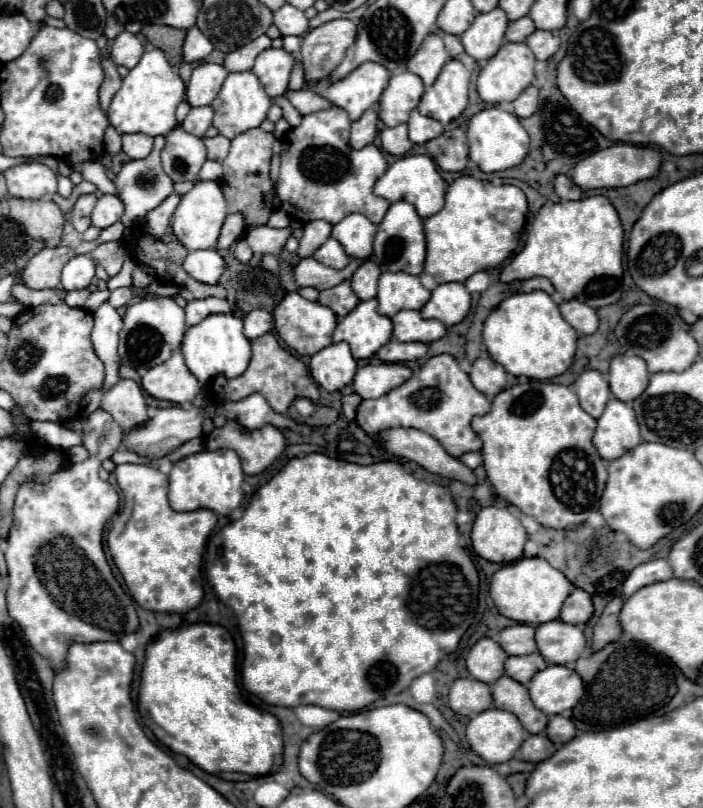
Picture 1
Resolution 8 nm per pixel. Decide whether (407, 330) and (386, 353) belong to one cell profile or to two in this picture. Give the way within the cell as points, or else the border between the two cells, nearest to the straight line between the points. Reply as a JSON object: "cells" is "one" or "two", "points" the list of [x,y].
{"cells":"two","points":[[392,338],[395,338],[397,341],[402,341],[403,343],[421,342],[428,344]]}

